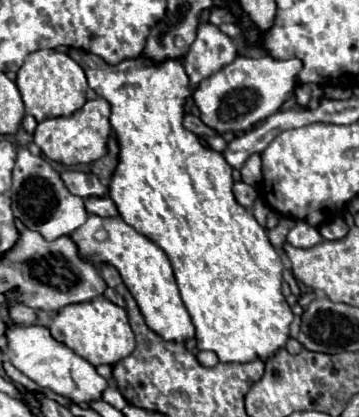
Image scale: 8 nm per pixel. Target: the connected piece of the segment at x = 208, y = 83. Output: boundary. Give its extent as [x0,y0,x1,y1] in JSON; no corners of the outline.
[193,55,303,135]

